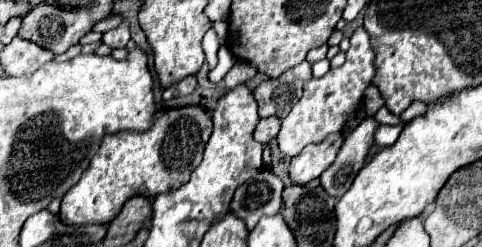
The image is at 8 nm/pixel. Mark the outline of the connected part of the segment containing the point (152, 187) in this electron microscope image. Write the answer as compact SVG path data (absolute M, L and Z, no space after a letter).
M185 106L185 108L165 110L159 118L155 118L153 126L145 132L119 132L115 136L105 136L99 152L93 156L81 180L63 196L61 210L59 210L63 224L109 224L129 198L133 196L155 198L159 194L177 190L179 186L189 182L191 172L203 160L203 150L211 136L211 128L213 128L213 122L203 108Z

